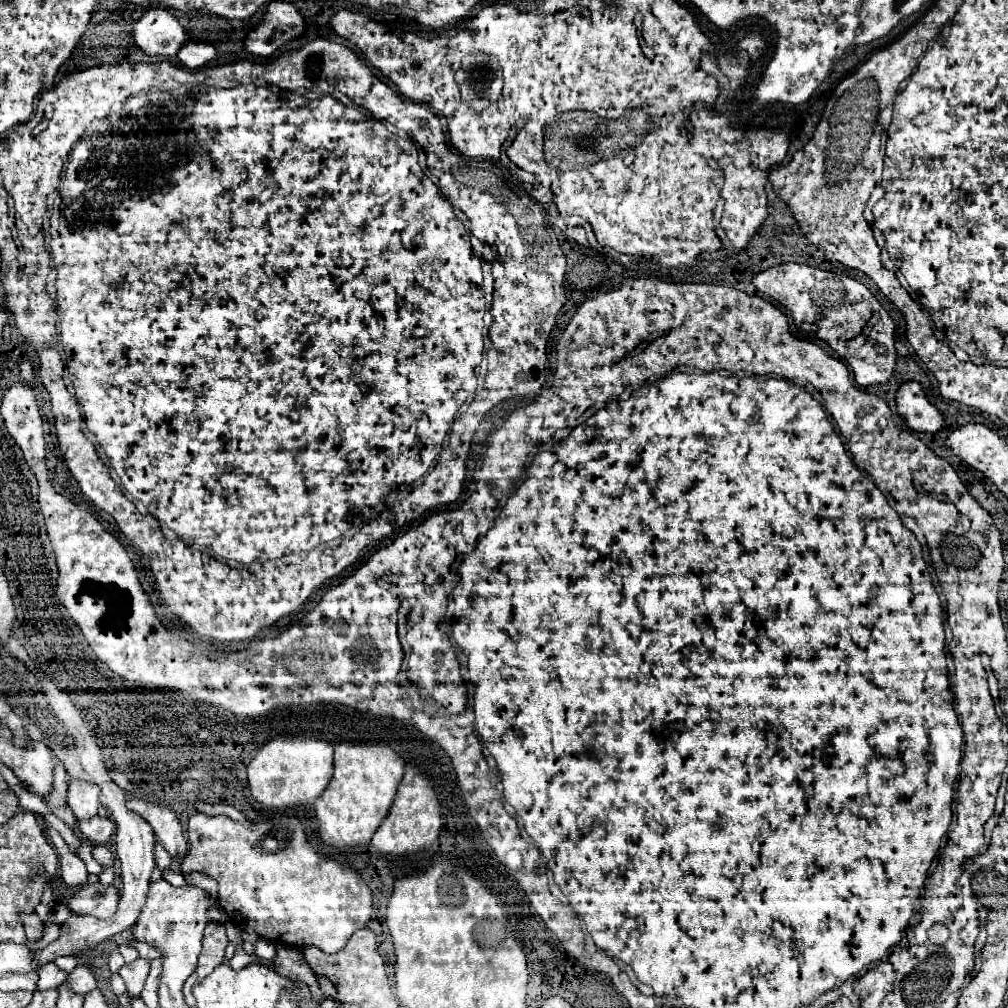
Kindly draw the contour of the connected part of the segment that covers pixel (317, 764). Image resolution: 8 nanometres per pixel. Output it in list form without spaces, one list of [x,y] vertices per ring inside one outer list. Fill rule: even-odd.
[[[275,737],[261,745],[247,765],[251,795],[267,809],[311,805],[333,777],[333,745],[315,737]]]

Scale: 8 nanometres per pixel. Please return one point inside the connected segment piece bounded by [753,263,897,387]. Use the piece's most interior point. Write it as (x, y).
(834, 308)

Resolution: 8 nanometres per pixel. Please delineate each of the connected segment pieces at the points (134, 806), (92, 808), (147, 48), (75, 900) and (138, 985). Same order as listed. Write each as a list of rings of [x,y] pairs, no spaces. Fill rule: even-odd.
[[[135,797],[127,799],[127,807],[139,813],[153,827],[157,841],[165,847],[171,859],[179,859],[187,853],[187,837],[171,807],[159,805],[159,803],[147,803]]]
[[[81,779],[69,781],[69,799],[67,805],[71,807],[73,815],[81,819],[91,819],[97,815],[99,807],[99,787],[95,783],[87,783]]]
[[[151,7],[133,27],[133,39],[147,55],[177,57],[189,41],[183,25],[163,7]]]
[[[87,883],[67,899],[67,907],[77,915],[95,915],[99,919],[107,919],[113,917],[117,901],[119,891],[113,885]]]
[[[139,957],[137,961],[133,961],[133,963],[129,963],[129,965],[123,965],[123,967],[119,969],[119,975],[123,977],[129,995],[139,997],[139,993],[141,993],[141,989],[143,989],[143,985],[145,985],[145,979],[147,979],[147,975],[149,975],[149,963]]]

